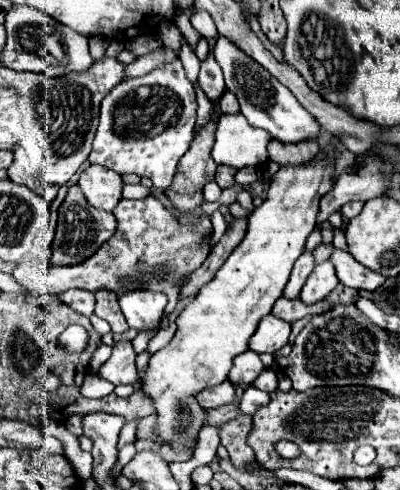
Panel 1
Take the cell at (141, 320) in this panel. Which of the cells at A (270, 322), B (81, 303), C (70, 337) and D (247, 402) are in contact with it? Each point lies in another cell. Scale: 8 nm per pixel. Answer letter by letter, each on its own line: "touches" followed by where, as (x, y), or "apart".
A: apart
B: apart
C: apart
D: apart

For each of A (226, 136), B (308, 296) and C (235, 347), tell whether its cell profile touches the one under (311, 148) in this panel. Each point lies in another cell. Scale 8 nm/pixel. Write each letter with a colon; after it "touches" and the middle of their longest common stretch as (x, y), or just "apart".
A: touches (267, 149)
B: apart
C: touches (299, 163)

